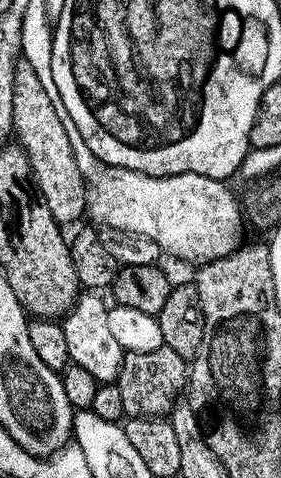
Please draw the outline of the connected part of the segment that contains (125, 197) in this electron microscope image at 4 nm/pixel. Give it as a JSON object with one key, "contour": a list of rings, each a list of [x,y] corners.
{"contour":[[[113,167],[104,172],[89,187],[89,215],[96,219],[96,224],[141,233],[157,241],[160,252],[168,251],[194,265],[224,259],[240,250],[244,242],[245,212],[224,180],[202,175],[200,171],[143,175],[140,171]]]}

